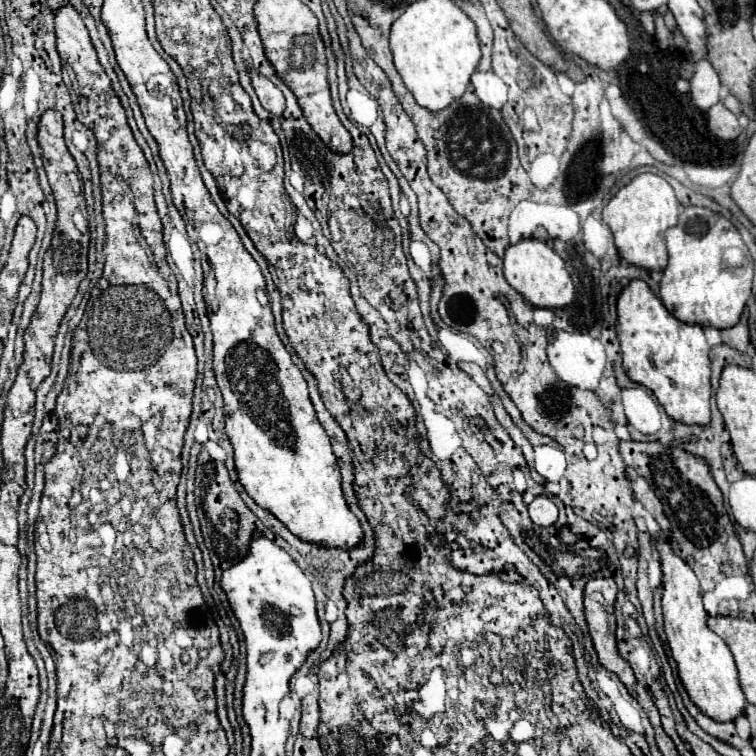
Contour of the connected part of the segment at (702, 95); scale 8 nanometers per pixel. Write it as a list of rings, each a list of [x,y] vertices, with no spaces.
[[[708,59],[696,61],[694,67],[696,67],[696,71],[694,71],[694,77],[690,79],[690,83],[692,83],[690,97],[698,109],[708,111],[708,107],[718,103],[718,93],[720,93],[722,85]]]

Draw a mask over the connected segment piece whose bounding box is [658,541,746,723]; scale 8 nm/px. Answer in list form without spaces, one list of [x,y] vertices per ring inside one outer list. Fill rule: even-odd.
[[[658,541],[660,557],[662,557],[662,573],[664,573],[664,593],[662,593],[662,613],[664,613],[664,629],[668,637],[668,645],[674,661],[678,663],[678,677],[688,691],[692,703],[710,719],[718,723],[736,721],[738,715],[746,709],[746,697],[740,687],[738,669],[732,659],[728,645],[708,629],[708,615],[702,607],[700,583],[694,571],[672,553],[666,541]]]

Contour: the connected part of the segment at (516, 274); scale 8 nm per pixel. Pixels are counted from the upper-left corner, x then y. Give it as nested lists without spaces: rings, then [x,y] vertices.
[[[524,239],[516,245],[510,245],[504,255],[504,277],[532,307],[564,309],[576,297],[574,283],[566,271],[562,257],[556,255],[546,241]]]

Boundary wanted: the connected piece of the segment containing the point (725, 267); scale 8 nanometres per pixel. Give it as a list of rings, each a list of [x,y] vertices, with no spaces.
[[[684,207],[684,211],[678,217],[678,225],[666,231],[666,247],[668,247],[668,265],[662,273],[658,293],[664,307],[678,321],[688,325],[714,327],[714,329],[730,329],[738,325],[744,305],[752,295],[752,257],[738,229],[728,219],[724,219],[718,213],[712,213],[710,209]]]

